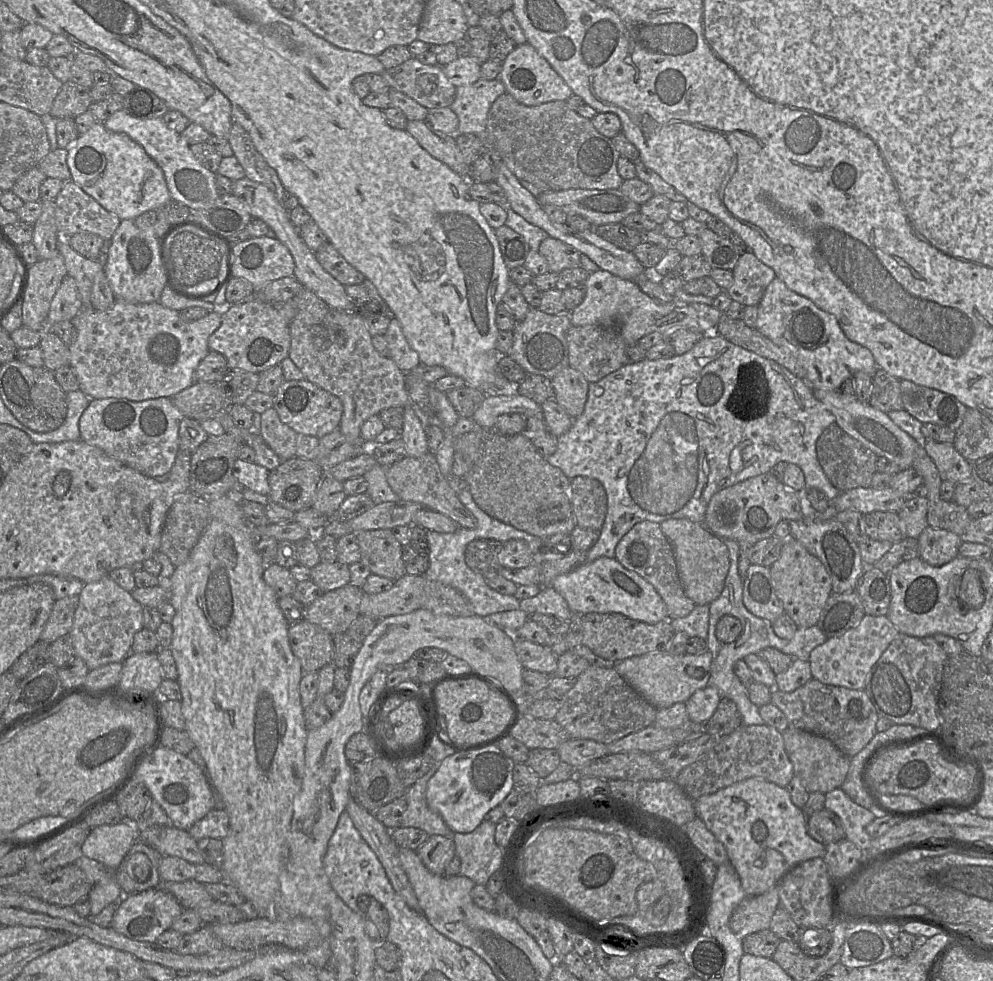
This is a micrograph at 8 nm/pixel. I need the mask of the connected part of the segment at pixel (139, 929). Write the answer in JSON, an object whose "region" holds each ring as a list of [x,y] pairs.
{"region":[[[160,888],[125,895],[117,902],[110,928],[131,940],[155,943],[163,932],[171,929],[183,910],[173,895]]]}

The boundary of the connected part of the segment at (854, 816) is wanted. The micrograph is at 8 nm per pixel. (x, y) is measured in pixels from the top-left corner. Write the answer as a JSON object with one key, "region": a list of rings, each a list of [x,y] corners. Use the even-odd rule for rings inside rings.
{"region":[[[840,787],[825,794],[824,804],[826,809],[840,818],[846,839],[864,853],[867,852],[872,837],[866,831],[866,826],[877,816],[873,808],[858,805]]]}

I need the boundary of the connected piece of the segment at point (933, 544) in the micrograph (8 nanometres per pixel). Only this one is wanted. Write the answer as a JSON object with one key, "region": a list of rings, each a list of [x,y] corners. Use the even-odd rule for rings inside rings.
{"region":[[[928,525],[917,539],[919,557],[932,566],[943,566],[959,556],[962,540],[951,531]]]}

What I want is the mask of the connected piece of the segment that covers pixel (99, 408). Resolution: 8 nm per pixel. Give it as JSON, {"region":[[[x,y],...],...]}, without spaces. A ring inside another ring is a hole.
{"region":[[[161,397],[144,401],[125,398],[91,399],[79,420],[81,440],[99,448],[108,456],[140,472],[156,478],[170,472],[179,451],[179,426],[185,415],[173,404],[172,399]]]}

